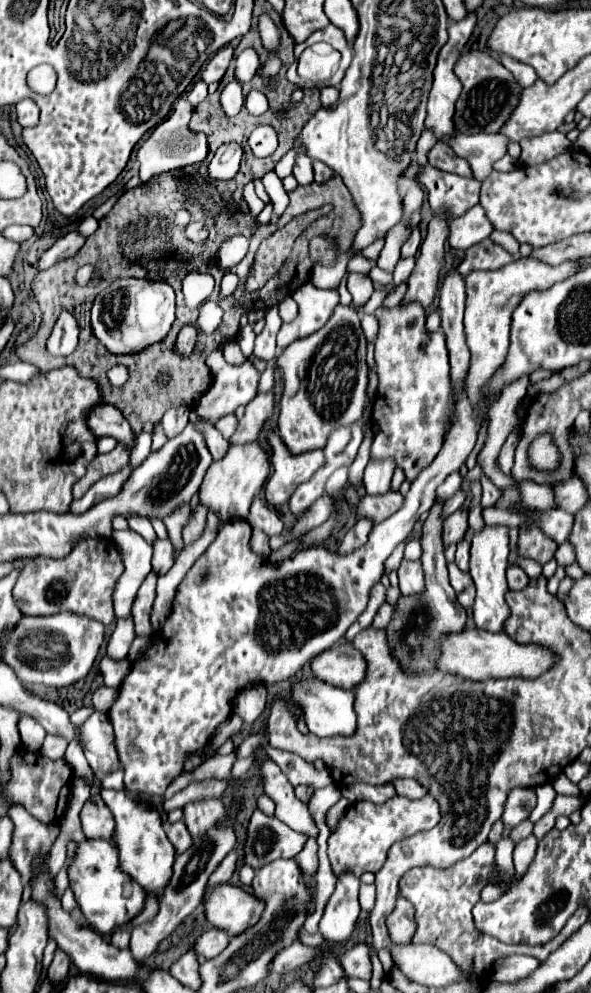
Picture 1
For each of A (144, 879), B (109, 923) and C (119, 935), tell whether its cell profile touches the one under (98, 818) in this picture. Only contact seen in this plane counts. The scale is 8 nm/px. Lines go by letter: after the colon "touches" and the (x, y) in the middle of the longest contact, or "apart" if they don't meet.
A: touches (111, 813)
B: touches (100, 838)
C: apart

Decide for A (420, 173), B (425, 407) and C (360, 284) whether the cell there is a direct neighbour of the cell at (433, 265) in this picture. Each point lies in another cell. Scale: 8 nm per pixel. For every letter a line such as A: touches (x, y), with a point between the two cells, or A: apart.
A: touches (445, 213)
B: touches (414, 302)
C: apart

